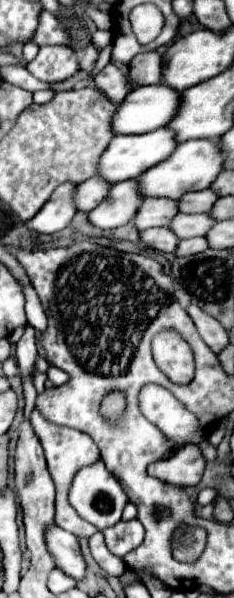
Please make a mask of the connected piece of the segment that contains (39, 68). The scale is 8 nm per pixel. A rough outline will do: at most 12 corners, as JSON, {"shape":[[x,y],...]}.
{"shape":[[41,46],[27,70],[43,82],[79,72],[69,46]]}

